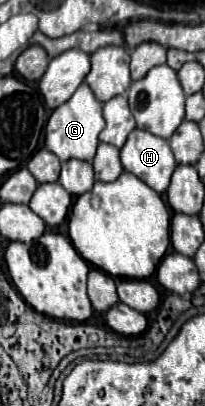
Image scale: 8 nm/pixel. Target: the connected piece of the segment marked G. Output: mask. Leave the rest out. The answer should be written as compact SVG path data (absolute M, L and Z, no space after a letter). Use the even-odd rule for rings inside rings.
M81 83L79 89L71 95L69 101L59 105L47 125L45 125L45 145L51 153L55 153L61 161L69 159L81 159L81 161L93 161L95 149L99 143L99 131L105 127L103 113L101 113L101 103L95 99L93 91L89 89L87 83Z

